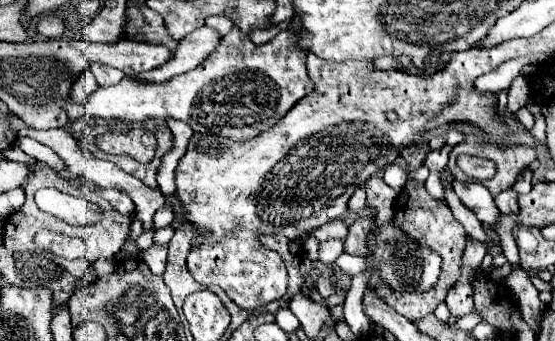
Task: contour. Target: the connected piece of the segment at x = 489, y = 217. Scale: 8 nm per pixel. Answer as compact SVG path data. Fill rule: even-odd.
M453 179L453 191L461 199L461 203L475 211L477 219L491 225L495 229L495 223L499 219L499 209L493 201L493 195L481 185L481 183L469 183L469 181L457 181Z

